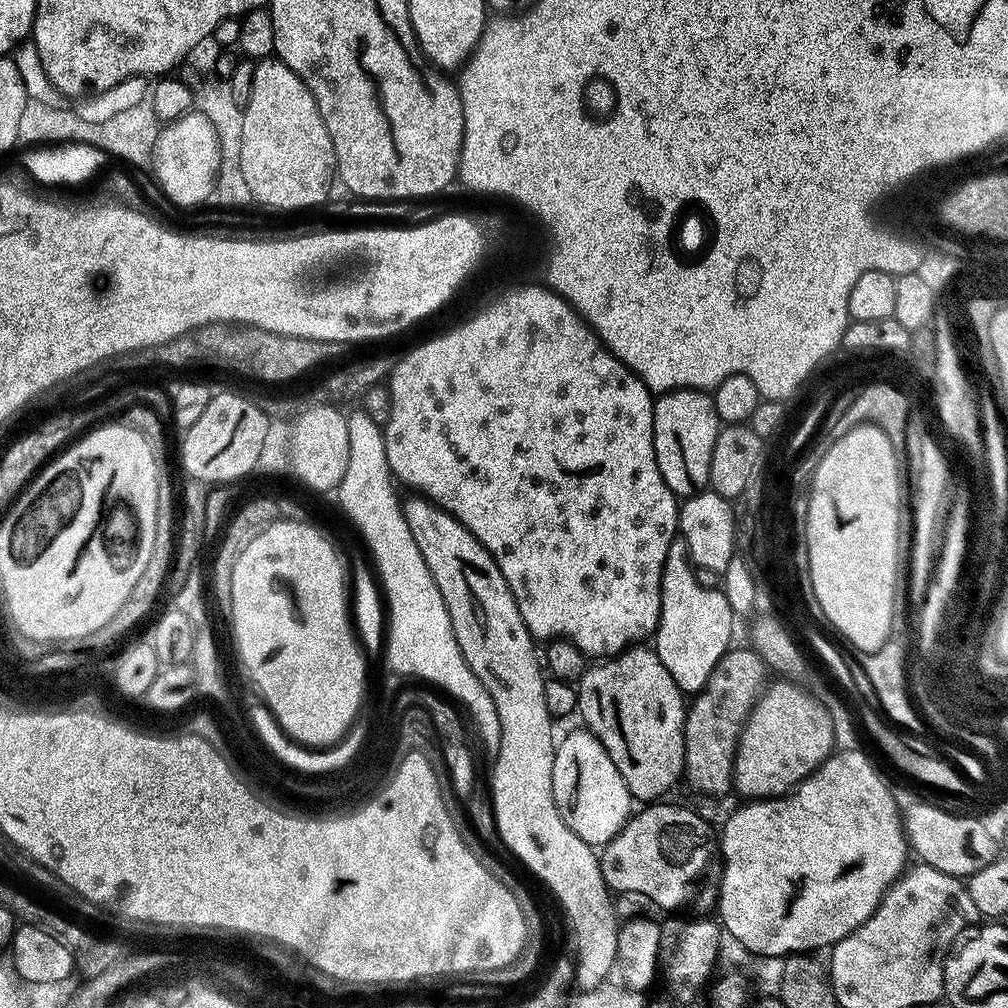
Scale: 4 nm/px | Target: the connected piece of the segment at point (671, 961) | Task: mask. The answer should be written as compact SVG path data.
M706 916L690 918L670 918L661 923L659 963L665 974L671 997L679 1004L690 1004L704 989L713 972L720 954L724 932L721 925Z

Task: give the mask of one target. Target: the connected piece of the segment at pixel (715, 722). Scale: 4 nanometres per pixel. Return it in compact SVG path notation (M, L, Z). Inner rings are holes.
M737 647L724 656L718 666L710 674L706 686L701 692L695 693L693 702L686 712L684 726L684 776L688 784L696 792L704 796L720 796L728 787L734 784L734 764L737 759L735 747L740 739L740 731L744 728L744 721L752 707L756 703L762 689L765 687L766 667L760 660L758 653L747 647Z

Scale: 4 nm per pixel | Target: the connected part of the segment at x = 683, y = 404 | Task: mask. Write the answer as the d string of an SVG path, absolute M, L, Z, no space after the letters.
M694 388L665 392L655 397L652 413L656 465L666 486L670 486L670 490L678 498L695 496L697 492L707 489L711 454L722 429L711 395L707 391Z

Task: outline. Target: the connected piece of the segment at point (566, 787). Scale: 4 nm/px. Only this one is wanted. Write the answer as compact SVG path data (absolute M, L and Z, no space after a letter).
M587 730L579 731L570 733L557 743L552 779L554 802L566 826L570 826L582 842L603 846L628 823L634 812L634 801L626 790L626 782L622 782L622 774L618 774L618 766L610 762L610 754L606 754L602 742Z

